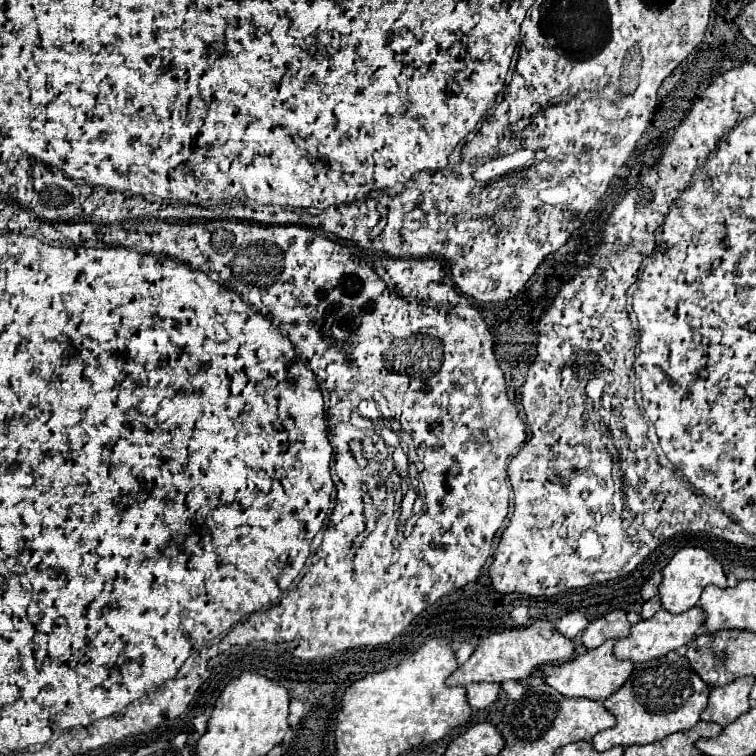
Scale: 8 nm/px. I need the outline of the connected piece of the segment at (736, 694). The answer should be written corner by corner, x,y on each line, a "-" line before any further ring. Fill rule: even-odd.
743,676
733,680
727,686
711,688
707,708
703,710
701,720
727,726
749,710
749,690
755,684
755,676

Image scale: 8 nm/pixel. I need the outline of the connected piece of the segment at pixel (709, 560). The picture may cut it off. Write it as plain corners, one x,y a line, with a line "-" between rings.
687,546
683,550
679,550
671,562
663,568
663,582
659,586
659,598
661,598
661,606
667,612
673,614
681,614
689,608
693,608
703,592
705,586
715,584
719,588
727,588
727,578
725,572
721,568
721,564
703,548
695,548
695,546

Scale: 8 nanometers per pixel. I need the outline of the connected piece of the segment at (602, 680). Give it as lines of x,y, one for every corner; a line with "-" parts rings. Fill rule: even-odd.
607,640
599,648
587,650
585,654
571,658
563,664
547,664
541,668
541,674
545,676
545,682
551,684
551,688
555,688
567,698
589,698
595,702
603,702
607,696
611,696
623,686
623,682
631,676
633,670
633,662
617,660
613,656
613,644
613,640

